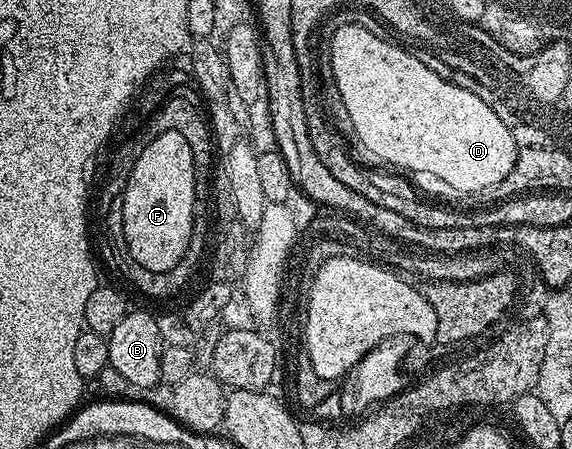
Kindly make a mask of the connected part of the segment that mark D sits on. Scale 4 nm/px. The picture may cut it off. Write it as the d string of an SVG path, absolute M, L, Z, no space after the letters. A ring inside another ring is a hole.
M340 24L340 27L333 32L332 78L336 81L336 90L340 93L340 102L344 105L349 120L352 121L352 130L356 133L357 140L374 157L381 158L382 161L389 162L392 166L401 166L402 169L413 170L416 174L429 174L432 178L441 178L446 185L453 186L460 194L476 194L479 190L491 191L506 177L510 168L514 168L517 152L514 136L510 136L510 128L506 128L506 124L502 124L502 120L498 120L494 108L490 108L482 100L478 100L478 96L474 96L474 92L466 92L466 88L458 88L446 80L442 80L442 76L438 76L438 72L430 72L430 68L426 68L426 64L422 64L422 60L416 59L409 53L402 52L401 49L395 47L395 44L387 43L386 40L380 39L364 27Z

